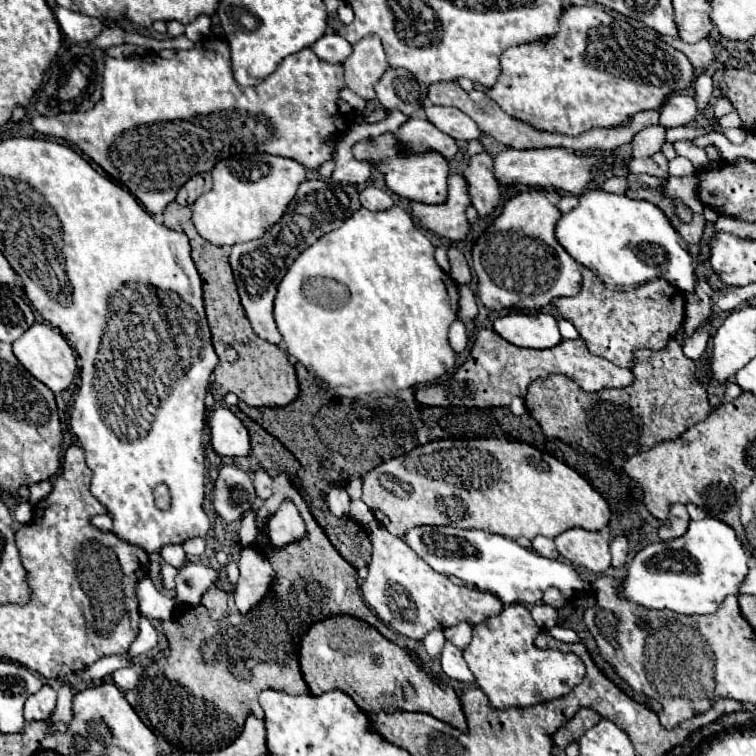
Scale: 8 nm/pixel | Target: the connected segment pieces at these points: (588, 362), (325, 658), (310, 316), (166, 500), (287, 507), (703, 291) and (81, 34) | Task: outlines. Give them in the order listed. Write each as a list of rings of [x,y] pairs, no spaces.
[[[482,329],[476,335],[474,347],[466,363],[452,375],[452,379],[442,385],[434,383],[416,389],[416,401],[426,405],[464,405],[464,407],[508,407],[512,397],[524,397],[528,385],[538,377],[548,377],[552,373],[562,373],[576,381],[584,391],[598,391],[606,387],[628,387],[634,377],[630,369],[620,369],[608,359],[592,355],[582,339],[562,341],[552,349],[522,349],[504,341],[492,329]]]
[[[338,615],[322,623],[314,623],[302,637],[300,669],[312,695],[338,689],[350,695],[366,713],[428,713],[462,733],[468,731],[456,691],[452,687],[442,689],[442,685],[432,679],[430,671],[422,667],[418,659],[408,655],[404,647],[384,639],[374,627],[356,617]]]
[[[392,207],[388,211],[368,211],[368,209],[358,209],[352,217],[344,221],[344,225],[336,231],[330,231],[330,235],[322,235],[318,243],[310,245],[298,259],[290,265],[288,273],[278,285],[278,293],[274,299],[274,319],[276,327],[284,337],[286,351],[298,359],[310,373],[316,375],[316,379],[324,387],[334,387],[334,391],[342,397],[360,397],[364,393],[386,393],[386,391],[400,391],[400,389],[410,389],[418,383],[432,383],[434,379],[442,377],[450,367],[454,367],[454,351],[448,345],[448,327],[454,323],[458,313],[458,289],[456,283],[438,267],[434,261],[434,245],[416,229],[414,221],[410,215],[400,209]]]
[[[166,485],[156,487],[156,489],[154,489],[154,499],[156,499],[156,505],[158,505],[160,509],[168,507],[168,505],[170,505],[170,493],[168,493],[168,487],[166,487]]]
[[[284,501],[276,515],[272,515],[270,521],[266,523],[266,535],[276,547],[284,547],[296,539],[302,539],[304,533],[306,533],[304,521],[292,501]]]
[[[704,247],[700,257],[698,257],[698,267],[696,267],[698,285],[696,285],[696,291],[686,293],[686,319],[684,319],[684,325],[682,325],[682,329],[676,337],[678,343],[684,343],[684,339],[690,337],[712,313],[712,301],[710,299],[714,295],[714,289],[706,281],[706,265],[704,265],[706,253],[708,253],[708,247]]]
[[[58,7],[56,19],[60,23],[60,29],[72,41],[78,41],[78,43],[88,43],[90,39],[94,39],[102,31],[102,23],[98,19],[82,15],[82,13],[74,13],[70,9]]]

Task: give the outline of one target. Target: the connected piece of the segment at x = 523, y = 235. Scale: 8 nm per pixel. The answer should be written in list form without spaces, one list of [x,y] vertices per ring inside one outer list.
[[[532,189],[512,197],[500,217],[482,233],[472,251],[478,275],[478,297],[490,311],[516,309],[534,311],[558,297],[578,295],[582,287],[580,265],[564,251],[554,237],[554,225],[562,217],[556,209],[556,191]]]

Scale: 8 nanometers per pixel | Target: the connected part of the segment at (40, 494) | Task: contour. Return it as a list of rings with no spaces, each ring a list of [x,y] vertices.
[[[40,481],[40,483],[36,483],[36,485],[30,485],[30,503],[36,505],[36,503],[42,501],[50,491],[52,491],[52,483],[50,483],[50,481]]]

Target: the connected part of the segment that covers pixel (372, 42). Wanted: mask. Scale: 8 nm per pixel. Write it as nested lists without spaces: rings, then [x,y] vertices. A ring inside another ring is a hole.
[[[368,35],[360,39],[352,49],[352,55],[344,61],[344,83],[362,99],[376,99],[374,85],[390,67],[384,47],[376,35]]]

